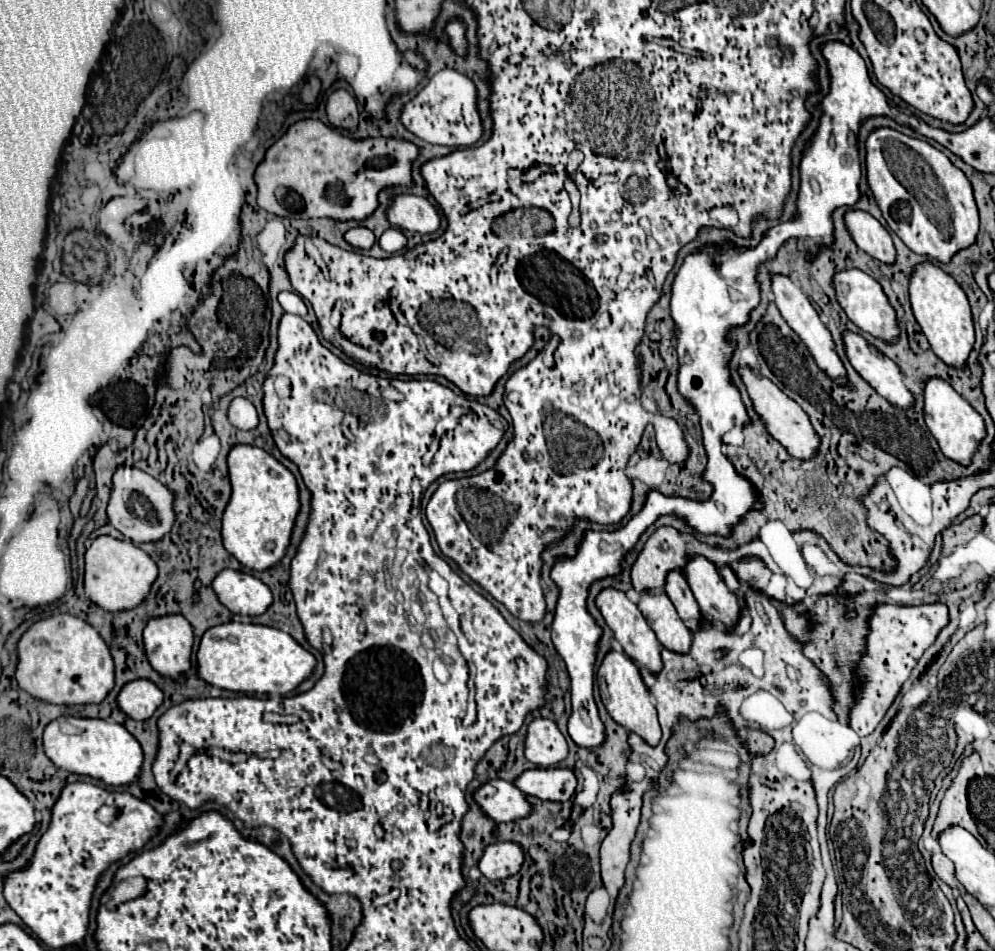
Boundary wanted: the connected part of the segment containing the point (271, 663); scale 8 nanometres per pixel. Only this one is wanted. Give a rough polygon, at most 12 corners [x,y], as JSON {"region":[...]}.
{"region":[[209,628],[197,676],[247,694],[289,694],[315,668],[289,634]]}

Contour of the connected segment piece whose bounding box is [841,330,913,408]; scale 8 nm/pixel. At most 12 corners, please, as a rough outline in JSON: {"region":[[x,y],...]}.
{"region":[[851,330],[843,346],[851,366],[883,398],[913,406],[897,364]]}

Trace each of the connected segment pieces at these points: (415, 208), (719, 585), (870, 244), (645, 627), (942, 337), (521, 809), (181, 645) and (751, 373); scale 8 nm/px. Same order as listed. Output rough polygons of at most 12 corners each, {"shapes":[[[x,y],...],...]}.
{"shapes":[[[395,194],[385,214],[391,226],[431,234],[437,208],[415,194]],[[705,556],[683,574],[705,616],[739,618],[737,596]],[[853,210],[843,220],[859,250],[895,262],[891,236],[869,212]],[[603,588],[595,604],[623,650],[651,674],[661,644],[625,592]],[[921,262],[909,278],[913,316],[933,352],[961,368],[973,348],[961,286]],[[505,780],[485,782],[473,800],[493,822],[531,810],[525,794]],[[181,614],[151,618],[143,642],[159,674],[183,682],[191,624]],[[739,366],[767,432],[793,458],[819,446],[807,414],[769,378]]]}

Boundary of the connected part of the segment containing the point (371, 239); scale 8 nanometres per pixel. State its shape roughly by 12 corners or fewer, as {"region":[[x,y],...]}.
{"region":[[357,226],[345,232],[353,248],[369,250],[375,236],[369,228]]}

